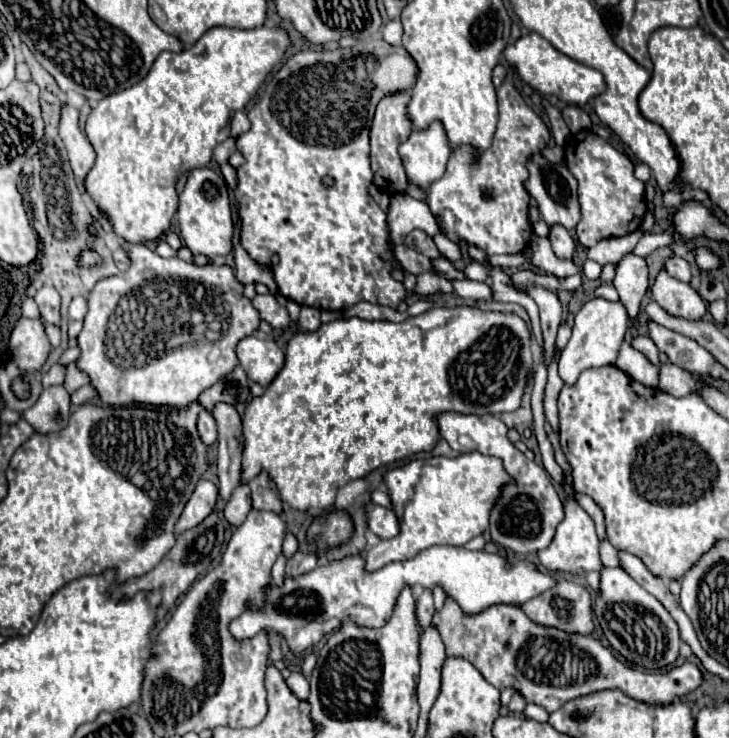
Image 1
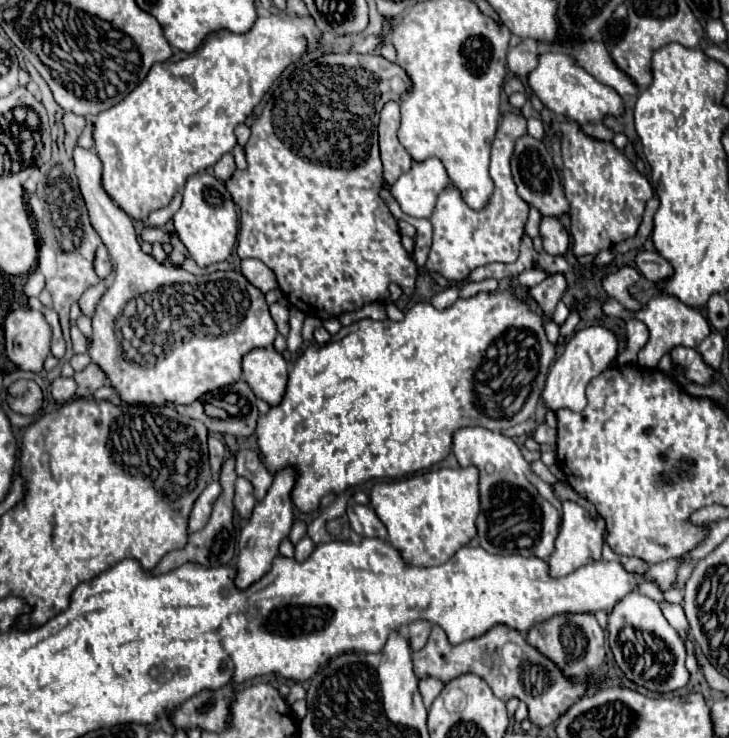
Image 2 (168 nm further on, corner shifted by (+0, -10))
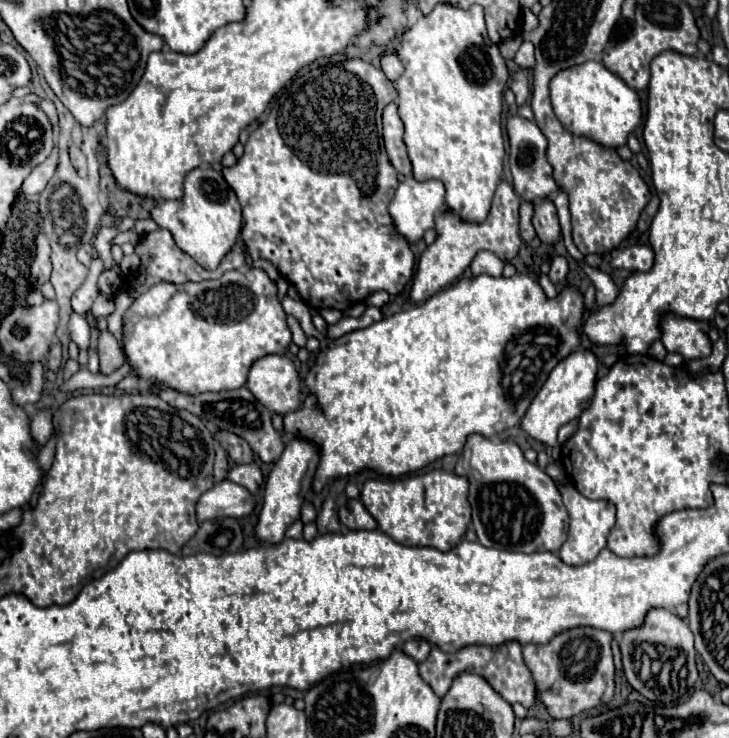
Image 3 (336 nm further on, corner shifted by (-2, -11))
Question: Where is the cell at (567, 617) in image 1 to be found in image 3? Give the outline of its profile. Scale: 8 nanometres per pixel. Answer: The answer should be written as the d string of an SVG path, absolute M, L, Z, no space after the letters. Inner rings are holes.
M574 627L562 631L546 645L524 645L524 661L530 667L540 689L540 699L552 717L566 719L612 699L614 661L610 653L610 639L612 635L608 631L594 627Z

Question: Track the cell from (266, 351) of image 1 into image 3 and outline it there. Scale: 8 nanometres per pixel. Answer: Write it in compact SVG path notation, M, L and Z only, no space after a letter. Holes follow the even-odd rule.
M264 355L254 361L246 385L264 407L278 415L292 413L302 403L300 375L286 355Z

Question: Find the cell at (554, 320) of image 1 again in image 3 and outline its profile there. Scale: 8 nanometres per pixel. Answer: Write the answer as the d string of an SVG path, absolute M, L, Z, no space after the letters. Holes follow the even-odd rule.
M554 257L552 259L552 283L554 285L562 283L566 279L566 275L568 275L568 263L566 263L566 259L564 257Z

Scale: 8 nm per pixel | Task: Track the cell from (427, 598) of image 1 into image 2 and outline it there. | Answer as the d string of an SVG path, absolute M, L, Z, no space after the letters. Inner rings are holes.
M414 622L414 626L408 626L408 642L412 650L422 650L432 626L426 626L426 622Z

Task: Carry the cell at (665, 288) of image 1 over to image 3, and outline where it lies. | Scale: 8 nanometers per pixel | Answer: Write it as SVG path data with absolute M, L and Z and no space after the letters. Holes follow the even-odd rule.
M662 313L660 333L666 351L680 353L686 361L708 357L712 351L712 343L708 339L708 323L680 317L676 313Z

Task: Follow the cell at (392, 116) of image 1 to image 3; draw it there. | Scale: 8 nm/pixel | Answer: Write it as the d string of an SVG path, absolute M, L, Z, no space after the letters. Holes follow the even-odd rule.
M388 103L384 107L384 115L382 117L384 117L384 147L386 147L390 163L394 165L394 169L398 173L412 175L412 163L408 159L406 145L402 141L404 125L402 125L402 119L398 115L396 103Z

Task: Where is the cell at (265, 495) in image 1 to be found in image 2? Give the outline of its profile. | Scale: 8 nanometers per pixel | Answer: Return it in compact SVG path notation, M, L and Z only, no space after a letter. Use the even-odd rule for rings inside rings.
M236 450L236 474L248 478L254 484L254 494L258 500L264 498L266 490L270 488L272 474L266 470L266 466L260 460L260 454L254 450Z

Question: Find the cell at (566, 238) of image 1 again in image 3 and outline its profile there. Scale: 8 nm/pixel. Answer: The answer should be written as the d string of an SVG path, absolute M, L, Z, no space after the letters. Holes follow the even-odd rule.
M542 199L542 201L534 203L532 223L534 223L534 229L536 229L538 237L540 237L540 241L546 243L546 245L552 245L562 237L556 207L554 207L554 203L550 199Z

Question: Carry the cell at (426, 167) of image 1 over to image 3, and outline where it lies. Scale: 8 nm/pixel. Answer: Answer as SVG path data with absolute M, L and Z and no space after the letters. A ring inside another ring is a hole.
M406 177L396 193L394 193L394 199L390 203L390 215L394 219L394 225L396 225L396 233L402 235L404 239L408 241L418 241L422 239L424 231L426 229L432 229L434 227L434 217L436 213L444 207L444 197L446 197L446 187L444 183L440 183L438 179L428 179L428 181L416 181L414 177Z

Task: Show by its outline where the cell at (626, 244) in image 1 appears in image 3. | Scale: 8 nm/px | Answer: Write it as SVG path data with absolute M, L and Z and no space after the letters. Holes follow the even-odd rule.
M480 251L474 261L470 263L470 271L472 271L472 277L478 277L478 275L492 275L492 277L498 277L502 267L498 265L498 257L490 251Z

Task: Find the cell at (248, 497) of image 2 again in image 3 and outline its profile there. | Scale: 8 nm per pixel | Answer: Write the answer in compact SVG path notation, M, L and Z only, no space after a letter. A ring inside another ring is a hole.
M252 463L252 465L236 465L228 473L228 479L238 483L238 485L244 485L252 495L258 495L260 485L262 485L262 471L260 471L260 467L256 463Z

